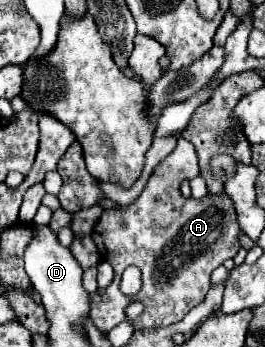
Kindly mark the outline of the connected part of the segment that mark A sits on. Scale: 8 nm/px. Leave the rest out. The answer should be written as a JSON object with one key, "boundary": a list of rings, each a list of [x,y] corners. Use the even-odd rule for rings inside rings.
{"boundary":[[[177,140],[175,150],[155,168],[137,202],[123,206],[121,210],[103,210],[93,228],[93,240],[105,260],[113,266],[115,278],[107,288],[97,288],[89,294],[89,314],[99,330],[111,330],[125,322],[125,310],[131,302],[145,304],[143,314],[131,322],[135,330],[167,328],[181,322],[191,308],[205,300],[205,294],[211,288],[211,272],[241,250],[239,236],[243,230],[239,228],[235,206],[227,194],[209,194],[201,200],[181,196],[181,182],[195,178],[197,172],[199,158],[195,148],[187,140]],[[131,264],[139,266],[143,288],[137,296],[125,298],[119,292],[119,278]]]}

